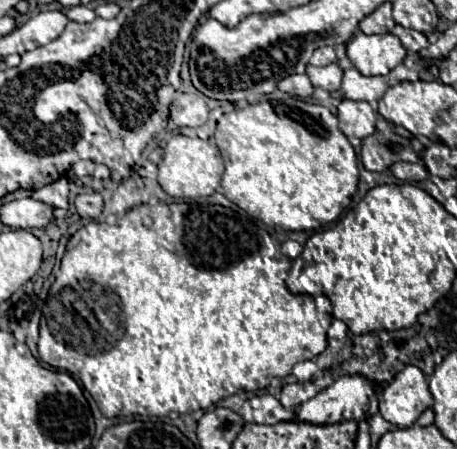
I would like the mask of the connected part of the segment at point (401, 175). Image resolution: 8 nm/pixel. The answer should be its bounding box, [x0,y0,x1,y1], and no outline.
[389,162,427,182]

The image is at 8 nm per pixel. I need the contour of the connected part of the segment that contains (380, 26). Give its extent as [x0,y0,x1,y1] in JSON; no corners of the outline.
[359,2,395,34]

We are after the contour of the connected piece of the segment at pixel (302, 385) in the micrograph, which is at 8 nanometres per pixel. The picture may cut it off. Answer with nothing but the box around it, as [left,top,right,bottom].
[279,382,319,410]

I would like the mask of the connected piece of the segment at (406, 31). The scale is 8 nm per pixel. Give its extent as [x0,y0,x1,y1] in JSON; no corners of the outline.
[393,26,429,52]

